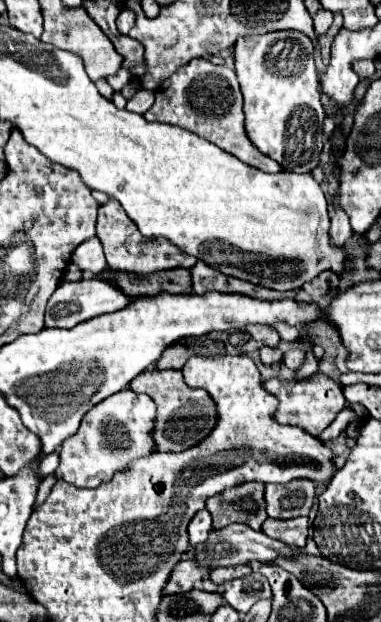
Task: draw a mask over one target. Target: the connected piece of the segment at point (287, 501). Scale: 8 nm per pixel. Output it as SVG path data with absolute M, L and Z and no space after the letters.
M296 479L288 485L266 485L266 511L274 519L292 519L308 515L316 499L316 485L308 479Z

